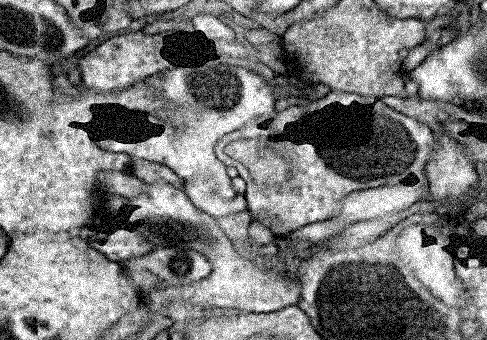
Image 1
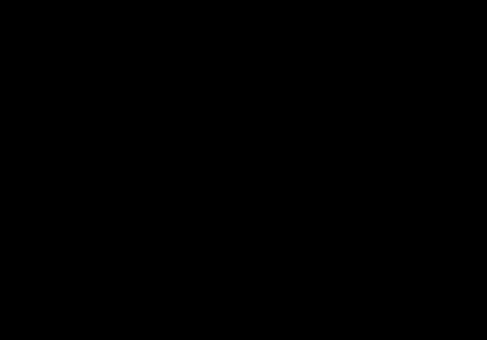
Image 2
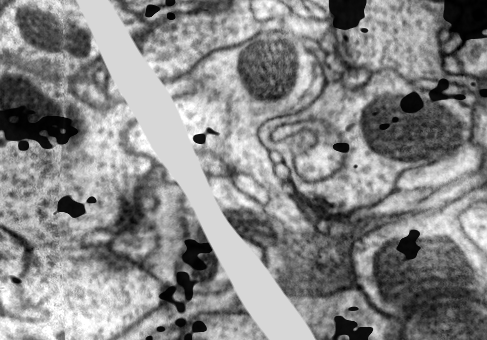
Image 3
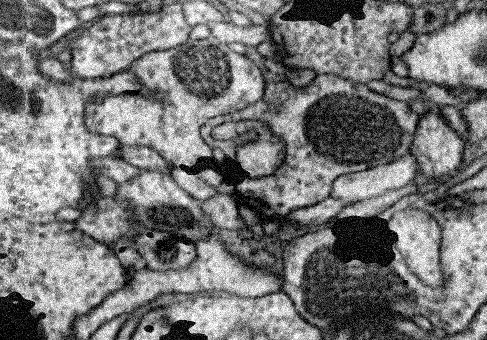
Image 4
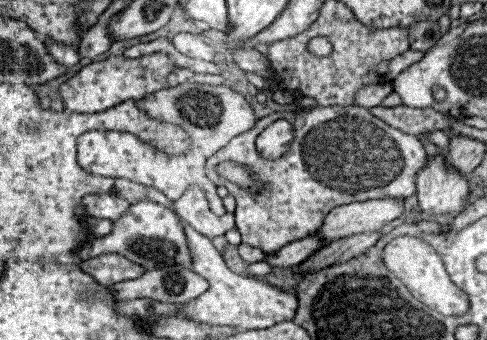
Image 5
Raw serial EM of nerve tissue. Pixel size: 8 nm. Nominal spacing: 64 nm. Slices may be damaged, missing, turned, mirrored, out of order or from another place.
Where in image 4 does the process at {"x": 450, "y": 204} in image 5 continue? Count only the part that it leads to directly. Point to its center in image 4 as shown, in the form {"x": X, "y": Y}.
{"x": 438, "y": 150}

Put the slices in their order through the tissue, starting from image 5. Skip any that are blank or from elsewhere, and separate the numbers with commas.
5, 1, 4, 3

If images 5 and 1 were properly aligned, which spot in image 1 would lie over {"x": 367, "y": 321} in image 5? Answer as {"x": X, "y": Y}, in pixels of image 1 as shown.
{"x": 372, "y": 310}

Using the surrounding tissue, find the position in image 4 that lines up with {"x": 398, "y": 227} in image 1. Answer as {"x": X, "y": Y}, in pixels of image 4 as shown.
{"x": 385, "y": 212}

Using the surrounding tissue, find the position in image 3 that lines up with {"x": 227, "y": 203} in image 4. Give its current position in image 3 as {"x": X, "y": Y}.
{"x": 288, "y": 204}

